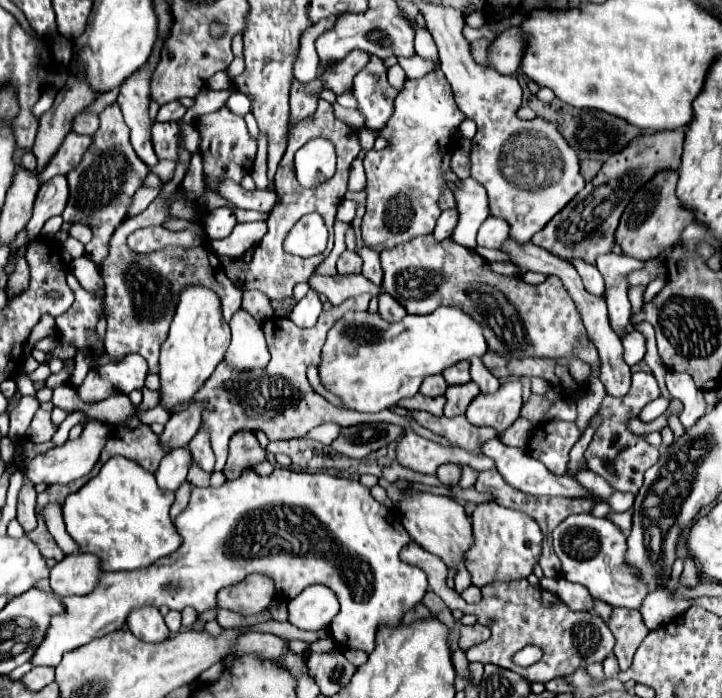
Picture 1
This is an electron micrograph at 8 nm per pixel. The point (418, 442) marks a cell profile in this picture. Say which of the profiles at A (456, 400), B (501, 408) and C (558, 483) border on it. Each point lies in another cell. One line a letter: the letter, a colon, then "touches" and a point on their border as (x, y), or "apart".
A: apart
B: apart
C: touches (490, 458)

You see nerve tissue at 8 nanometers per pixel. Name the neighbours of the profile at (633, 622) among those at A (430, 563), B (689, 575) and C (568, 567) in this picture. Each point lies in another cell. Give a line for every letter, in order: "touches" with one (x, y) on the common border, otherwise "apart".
A: touches (612, 636)
B: apart
C: touches (625, 607)

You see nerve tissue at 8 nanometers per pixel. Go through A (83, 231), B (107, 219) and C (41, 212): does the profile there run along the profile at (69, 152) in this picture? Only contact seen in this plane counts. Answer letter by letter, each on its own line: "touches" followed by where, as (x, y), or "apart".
A: apart
B: touches (82, 157)
C: touches (53, 178)

